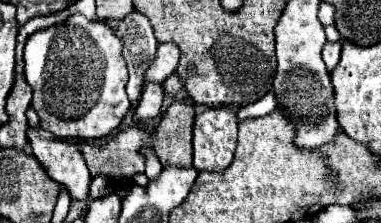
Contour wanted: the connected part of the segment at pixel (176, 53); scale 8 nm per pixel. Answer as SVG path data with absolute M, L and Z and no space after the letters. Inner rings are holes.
M158 44L158 54L154 64L146 72L146 82L162 84L170 74L176 72L180 60L180 50L176 44Z

